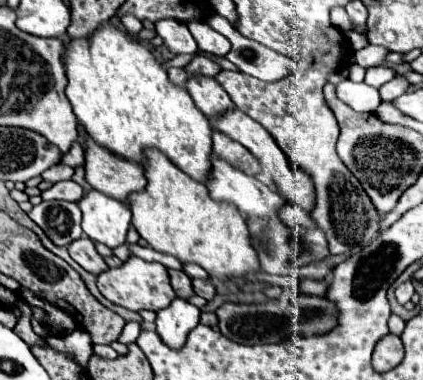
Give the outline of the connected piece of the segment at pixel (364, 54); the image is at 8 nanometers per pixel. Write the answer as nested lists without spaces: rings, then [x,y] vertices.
[[[368,44],[363,49],[354,53],[355,63],[365,69],[377,66],[385,61],[388,53],[389,51],[382,46]]]

